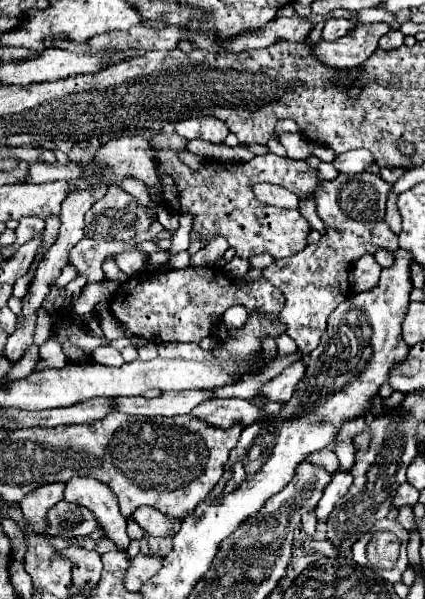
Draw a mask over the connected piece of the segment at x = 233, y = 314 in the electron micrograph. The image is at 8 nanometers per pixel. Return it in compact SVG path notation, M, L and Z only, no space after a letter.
M236 305L230 307L223 314L223 321L227 327L227 329L242 327L247 321L248 312L246 308L242 305Z

